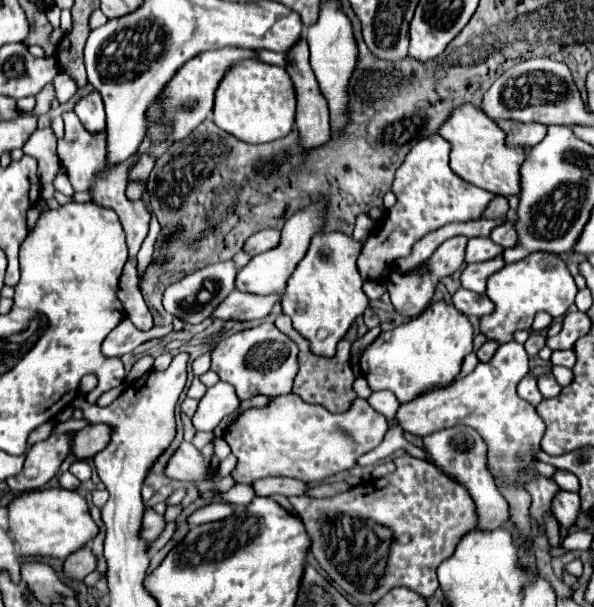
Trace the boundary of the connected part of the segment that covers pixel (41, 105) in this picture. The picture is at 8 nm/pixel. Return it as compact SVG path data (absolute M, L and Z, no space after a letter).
M53 83L46 85L40 93L38 93L38 98L36 99L36 105L31 112L23 112L18 110L19 115L30 115L39 117L48 113L51 109L51 102L56 98L55 89Z

